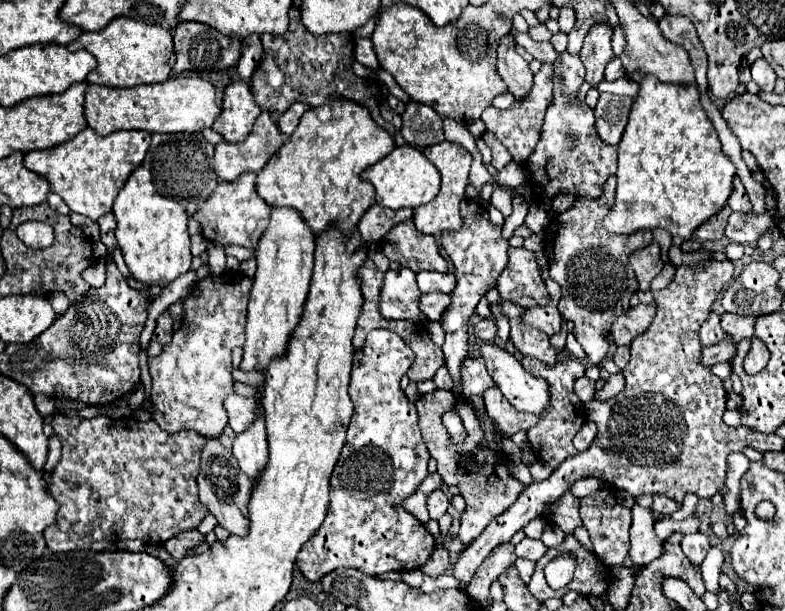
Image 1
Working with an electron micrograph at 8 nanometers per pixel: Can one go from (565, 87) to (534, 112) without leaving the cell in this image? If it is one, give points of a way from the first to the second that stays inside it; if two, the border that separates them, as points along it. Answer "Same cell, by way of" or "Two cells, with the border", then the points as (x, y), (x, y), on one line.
Two cells, with the border (524, 164), (527, 163), (528, 158), (530, 158), (540, 141), (546, 112), (554, 101), (554, 78)

